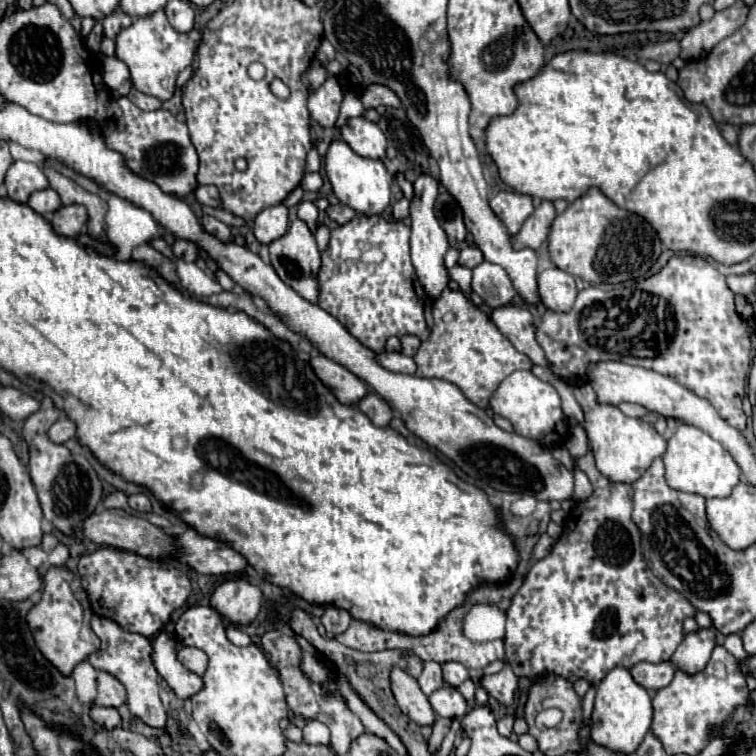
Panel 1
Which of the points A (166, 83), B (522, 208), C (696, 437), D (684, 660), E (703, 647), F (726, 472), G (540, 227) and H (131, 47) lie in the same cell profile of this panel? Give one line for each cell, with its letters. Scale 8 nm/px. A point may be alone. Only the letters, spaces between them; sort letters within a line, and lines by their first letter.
A H
B
C F
D E
G

